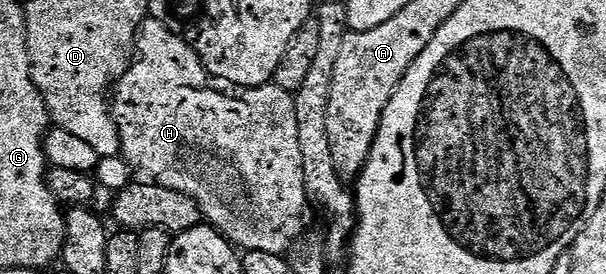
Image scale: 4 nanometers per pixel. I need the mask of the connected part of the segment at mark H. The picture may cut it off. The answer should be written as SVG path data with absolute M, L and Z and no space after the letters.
M151 18L145 19L140 26L140 35L136 42L138 55L126 70L121 80L116 81L114 91L110 96L112 115L116 117L118 134L120 135L120 150L123 159L131 165L137 173L145 172L145 177L151 178L163 188L178 190L194 202L198 202L201 215L211 227L222 233L237 249L244 252L265 252L275 256L284 256L301 239L300 231L304 228L304 211L309 211L310 201L306 190L306 174L302 170L302 149L298 143L298 114L296 113L296 97L293 93L279 88L274 82L264 84L260 88L247 89L248 100L231 100L212 88L204 88L210 83L210 77L200 55L191 43L184 41L185 37L178 32L172 32L162 22Z

